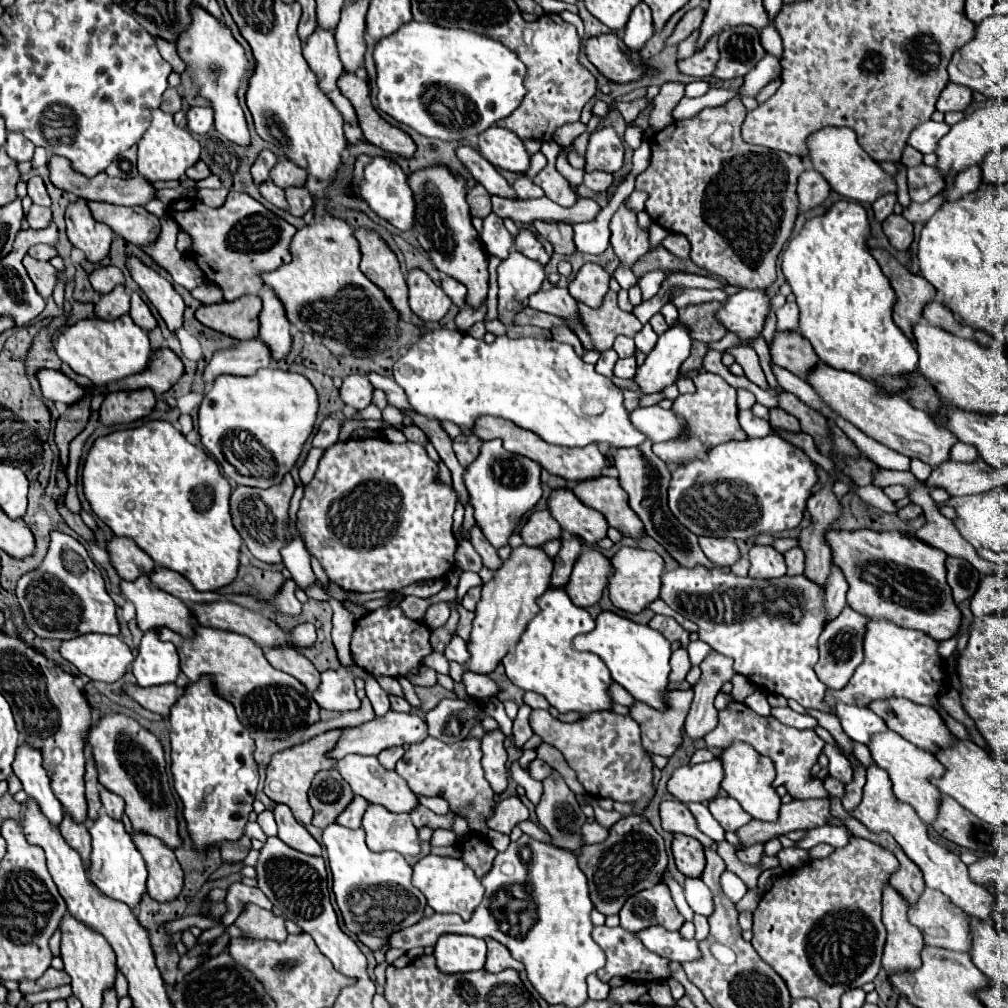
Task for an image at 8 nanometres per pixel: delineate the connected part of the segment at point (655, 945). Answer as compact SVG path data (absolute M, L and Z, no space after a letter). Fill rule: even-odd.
M650 926L642 932L638 932L638 936L648 950L652 950L668 960L682 964L682 962L702 958L702 952L698 948L698 940L686 940L680 936L680 932L670 932L662 926Z

